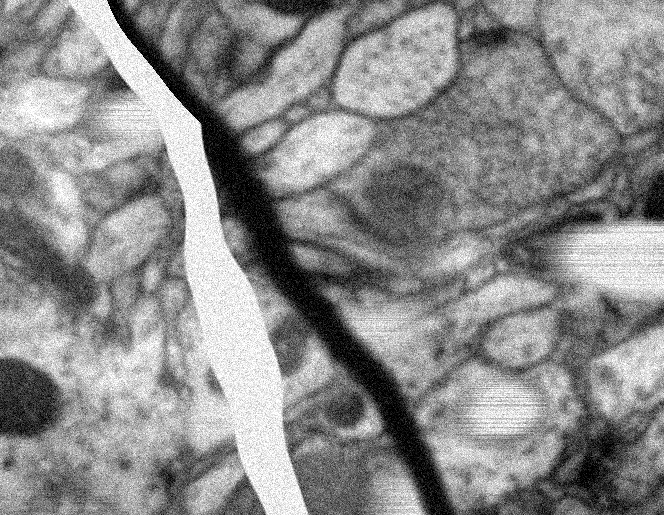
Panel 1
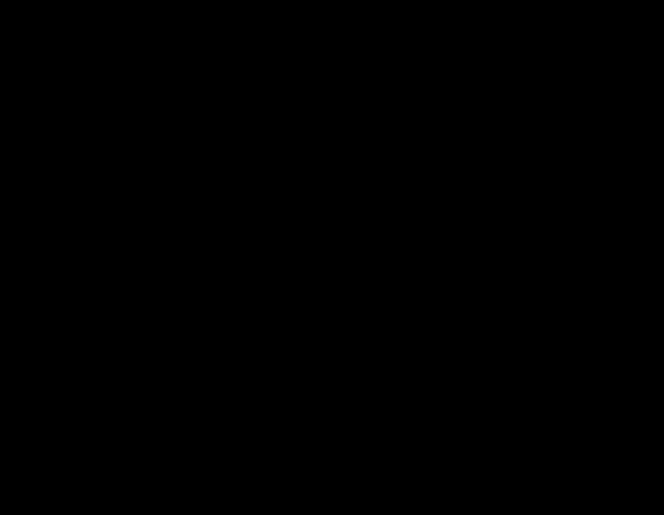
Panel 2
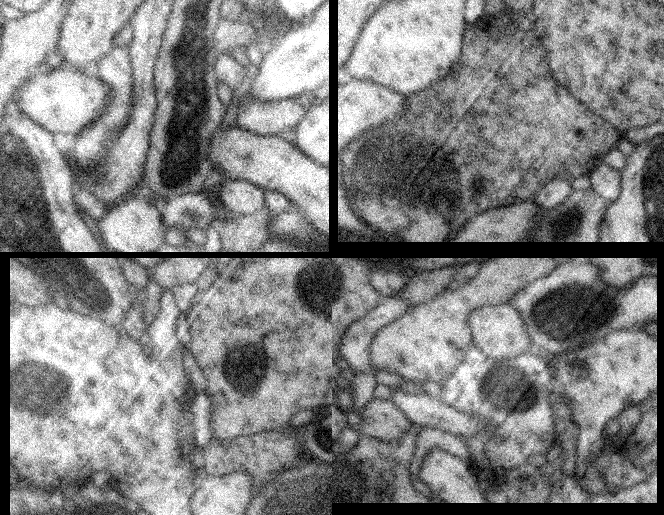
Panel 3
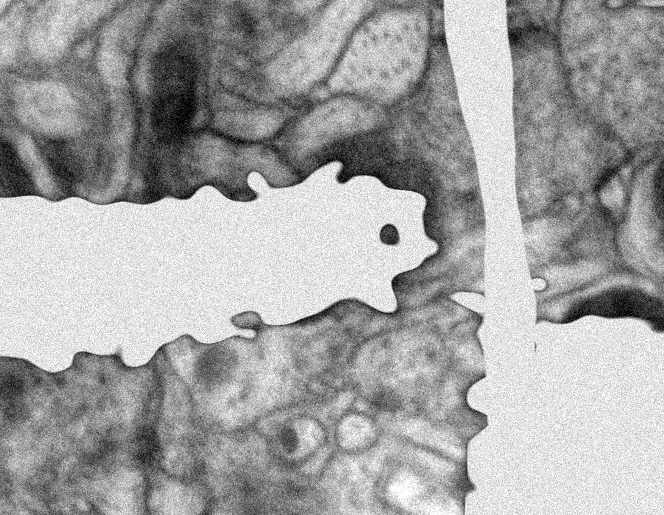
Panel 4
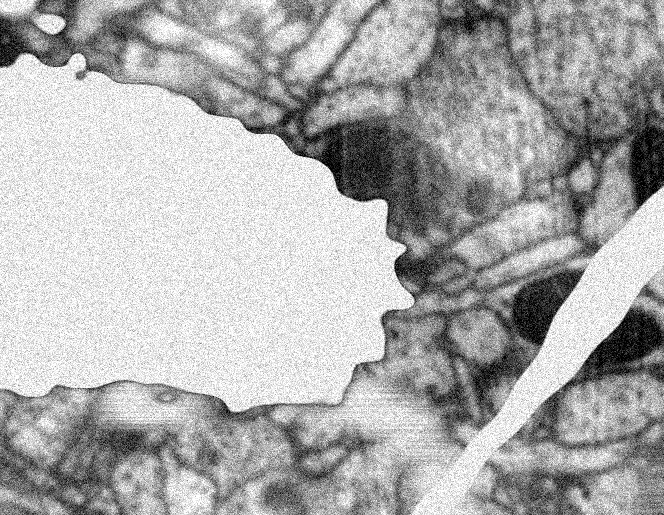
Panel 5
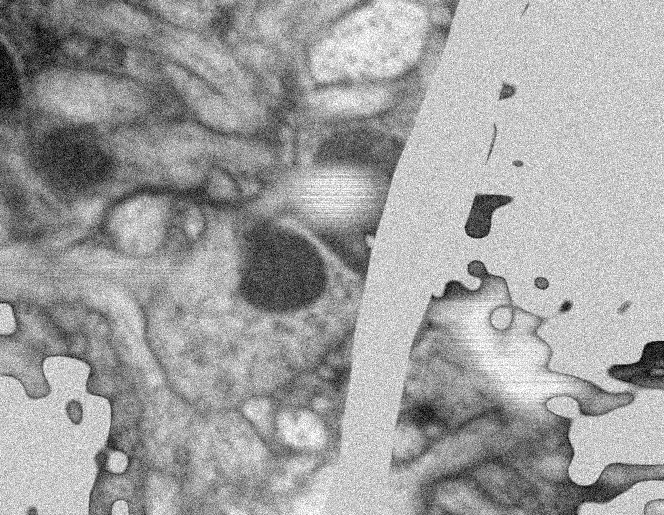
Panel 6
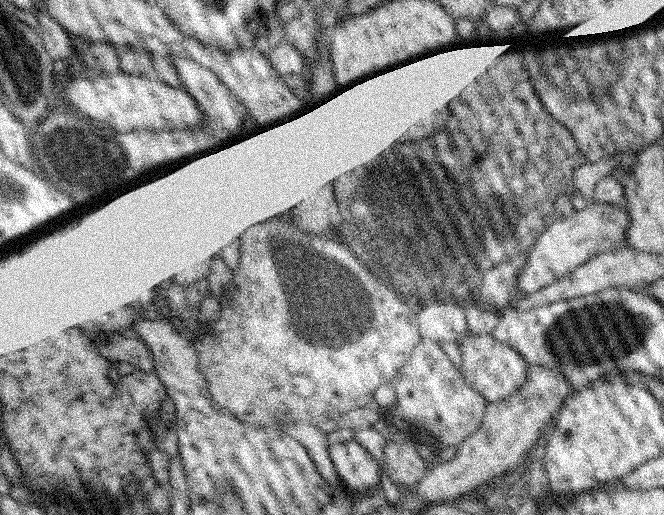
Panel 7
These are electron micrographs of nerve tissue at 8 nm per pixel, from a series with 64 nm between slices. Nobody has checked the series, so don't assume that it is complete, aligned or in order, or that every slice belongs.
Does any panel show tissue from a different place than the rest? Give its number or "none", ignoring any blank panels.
none

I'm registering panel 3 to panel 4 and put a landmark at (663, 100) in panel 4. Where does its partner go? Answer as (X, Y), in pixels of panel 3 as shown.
(644, 84)

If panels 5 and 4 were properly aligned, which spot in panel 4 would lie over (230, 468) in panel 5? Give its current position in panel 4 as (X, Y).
(219, 482)

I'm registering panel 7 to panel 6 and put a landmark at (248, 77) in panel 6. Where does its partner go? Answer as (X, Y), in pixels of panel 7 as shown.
(274, 84)

